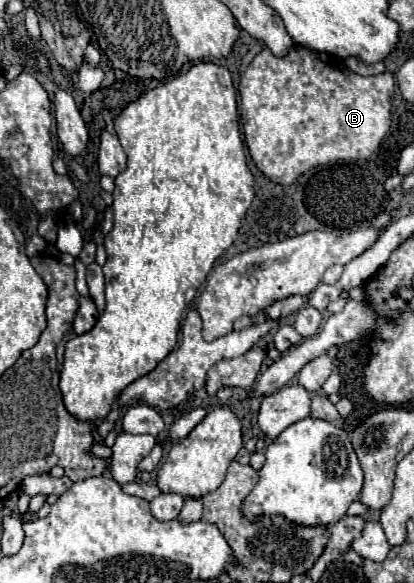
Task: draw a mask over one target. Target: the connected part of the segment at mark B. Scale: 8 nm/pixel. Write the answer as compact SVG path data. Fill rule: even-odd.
M292 47L288 57L280 59L280 57L274 57L268 49L262 49L254 61L248 65L246 73L240 77L240 85L238 85L238 93L240 93L240 121L242 121L242 129L244 129L244 137L246 137L246 145L248 145L248 139L250 139L250 157L252 161L256 163L256 167L274 183L280 183L280 185L290 185L294 183L302 173L306 173L308 169L312 167L318 167L318 165L330 165L330 163L336 163L336 161L350 161L350 159L366 159L368 155L372 155L378 145L382 143L384 135L388 133L390 129L390 99L392 99L392 93L394 93L394 77L392 73L382 73L382 75L374 75L374 77L362 77L362 75L356 75L352 73L338 57L332 57L332 55L324 55L324 53L318 53L318 51L312 51L312 49L306 49L306 47Z

